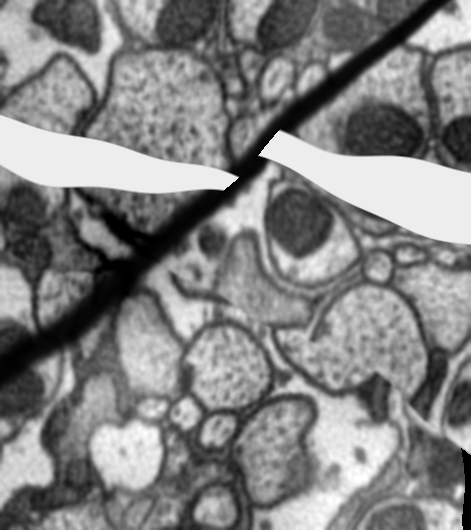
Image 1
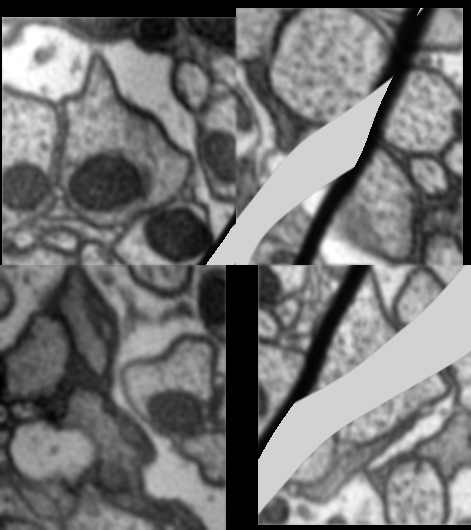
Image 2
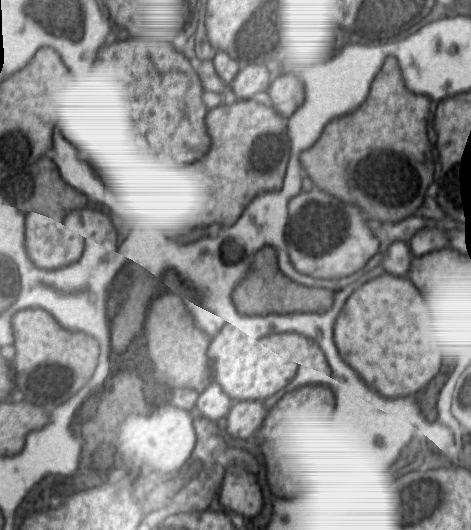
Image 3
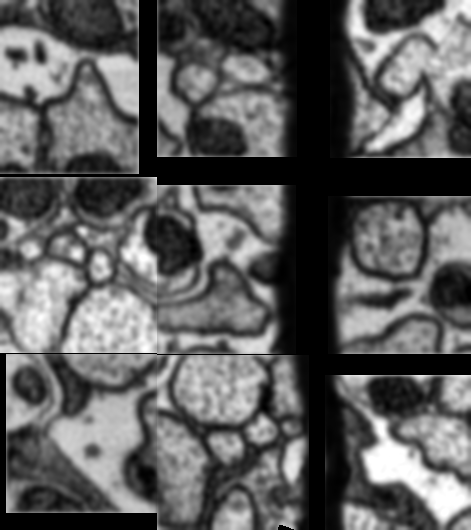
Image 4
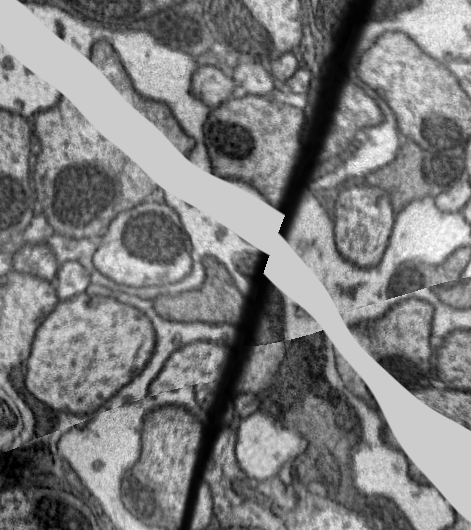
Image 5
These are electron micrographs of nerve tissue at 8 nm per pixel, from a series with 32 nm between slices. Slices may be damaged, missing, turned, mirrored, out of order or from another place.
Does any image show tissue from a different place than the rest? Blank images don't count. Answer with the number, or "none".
none

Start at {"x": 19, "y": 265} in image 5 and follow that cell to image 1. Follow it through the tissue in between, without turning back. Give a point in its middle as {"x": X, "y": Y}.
{"x": 407, "y": 254}

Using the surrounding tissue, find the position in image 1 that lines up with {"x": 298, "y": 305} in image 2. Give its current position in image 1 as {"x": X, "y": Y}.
{"x": 241, "y": 58}

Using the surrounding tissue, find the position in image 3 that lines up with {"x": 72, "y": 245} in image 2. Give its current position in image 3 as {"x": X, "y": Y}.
{"x": 415, "y": 246}

